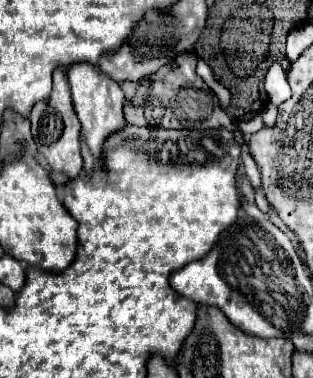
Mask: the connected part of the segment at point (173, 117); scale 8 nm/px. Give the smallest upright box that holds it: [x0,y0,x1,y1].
[121,53,235,129]

